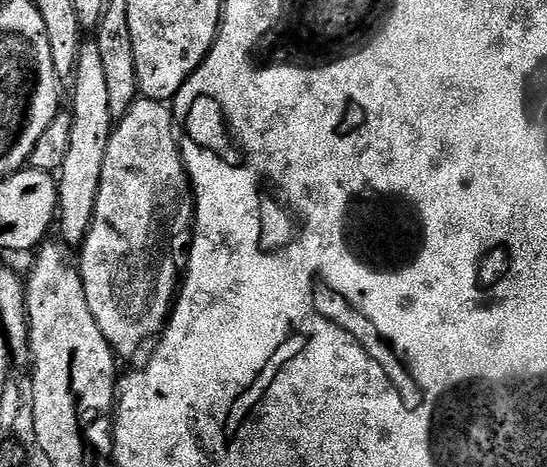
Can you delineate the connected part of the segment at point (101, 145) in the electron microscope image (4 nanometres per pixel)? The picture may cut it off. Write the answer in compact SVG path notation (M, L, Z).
M84 42L77 54L72 84L72 129L70 148L58 173L58 232L63 243L79 246L84 243L92 225L94 206L98 198L98 186L102 182L102 162L106 162L106 146L112 137L114 118L110 114L110 98L106 87L106 73L102 67L102 54L98 54L95 42Z

